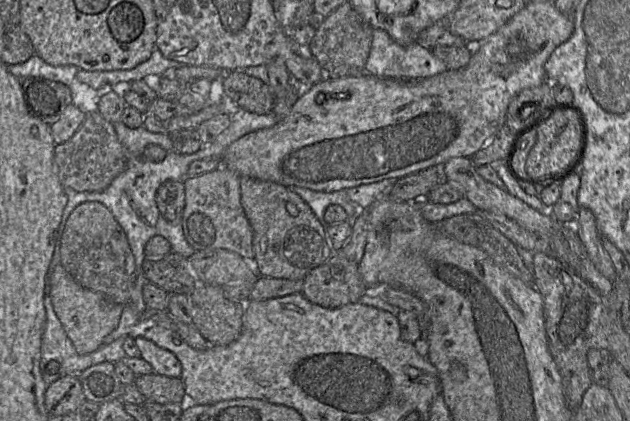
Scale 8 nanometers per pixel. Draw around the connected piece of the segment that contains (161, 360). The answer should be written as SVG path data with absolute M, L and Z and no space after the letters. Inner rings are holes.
M137 337L134 340L141 358L152 366L154 373L168 377L181 376L182 366L175 354L144 337Z

